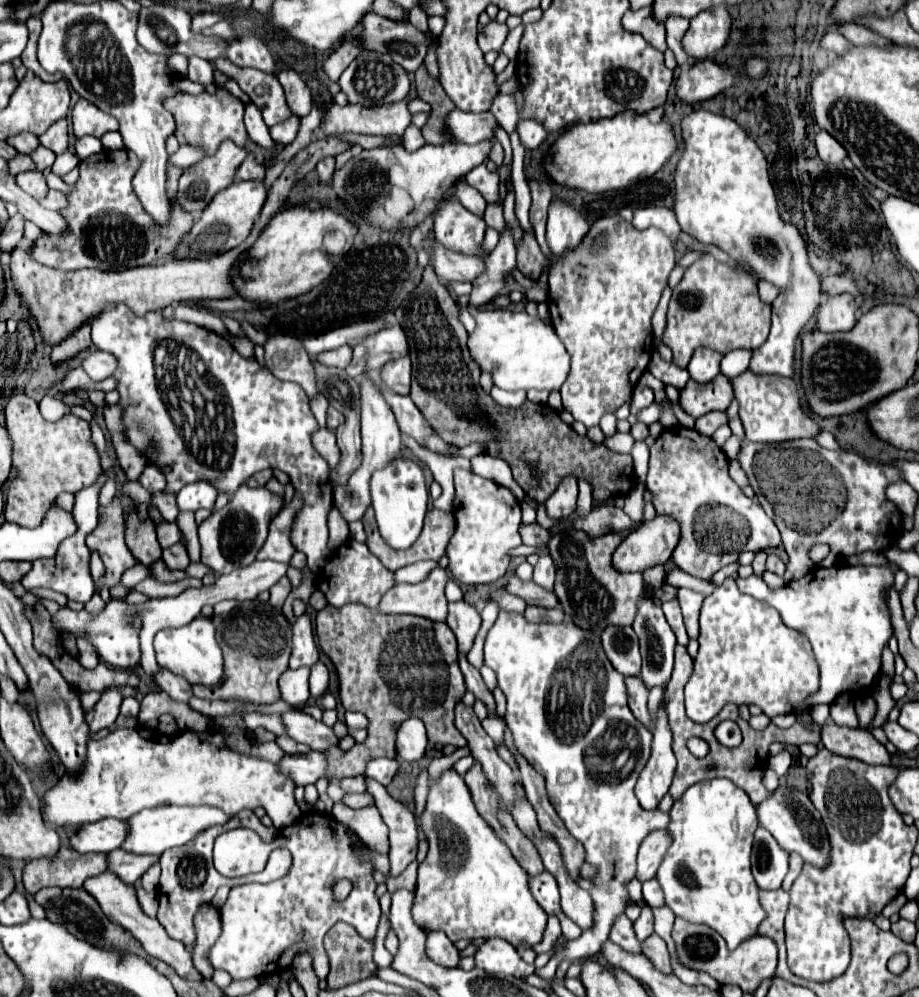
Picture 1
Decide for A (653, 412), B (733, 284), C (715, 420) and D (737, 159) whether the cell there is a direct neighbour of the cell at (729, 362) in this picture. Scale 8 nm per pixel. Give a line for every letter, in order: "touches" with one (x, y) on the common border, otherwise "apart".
A: apart
B: touches (738, 348)
C: apart
D: touches (750, 360)

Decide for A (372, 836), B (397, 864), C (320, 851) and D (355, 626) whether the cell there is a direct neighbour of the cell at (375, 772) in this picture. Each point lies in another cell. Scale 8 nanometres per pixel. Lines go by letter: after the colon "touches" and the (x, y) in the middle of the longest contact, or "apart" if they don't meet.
A: apart
B: touches (376, 781)
C: apart
D: touches (375, 758)

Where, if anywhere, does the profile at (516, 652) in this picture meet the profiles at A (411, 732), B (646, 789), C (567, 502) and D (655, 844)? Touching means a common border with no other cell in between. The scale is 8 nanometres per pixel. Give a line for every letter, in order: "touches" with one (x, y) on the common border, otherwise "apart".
A: apart
B: touches (639, 776)
C: apart
D: touches (639, 848)

